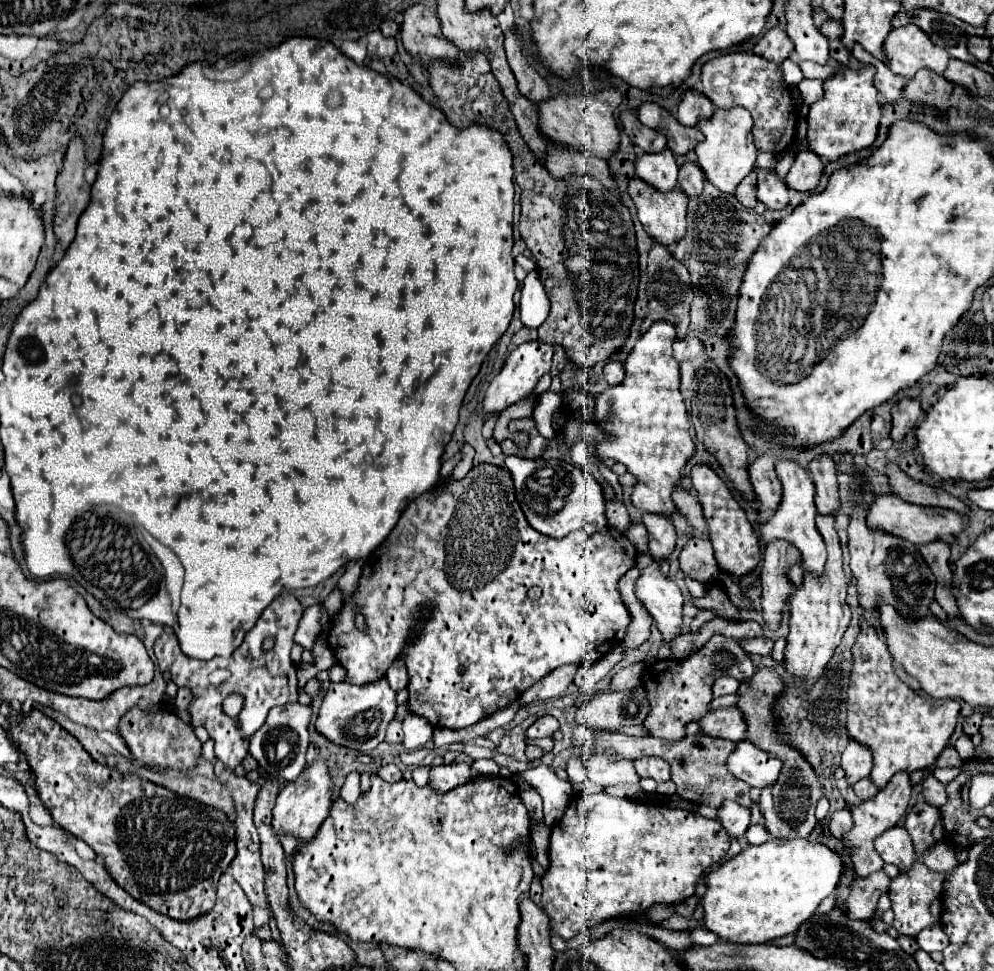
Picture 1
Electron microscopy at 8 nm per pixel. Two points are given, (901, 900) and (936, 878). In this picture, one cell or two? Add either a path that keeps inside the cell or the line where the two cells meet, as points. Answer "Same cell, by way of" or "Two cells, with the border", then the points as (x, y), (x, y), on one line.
Same cell, by way of (913, 892), (913, 880)

